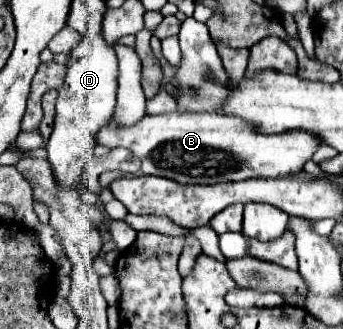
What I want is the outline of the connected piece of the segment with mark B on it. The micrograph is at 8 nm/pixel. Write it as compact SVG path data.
M171 112L159 116L143 116L133 126L105 124L97 134L97 144L115 148L123 146L131 150L141 160L141 174L163 176L175 180L179 184L219 184L247 178L277 178L289 176L303 168L303 164L313 156L319 146L315 136L307 136L305 132L285 132L285 136L261 136L259 132L249 132L241 120L233 120L233 116L217 116L217 114L187 114L187 112Z

